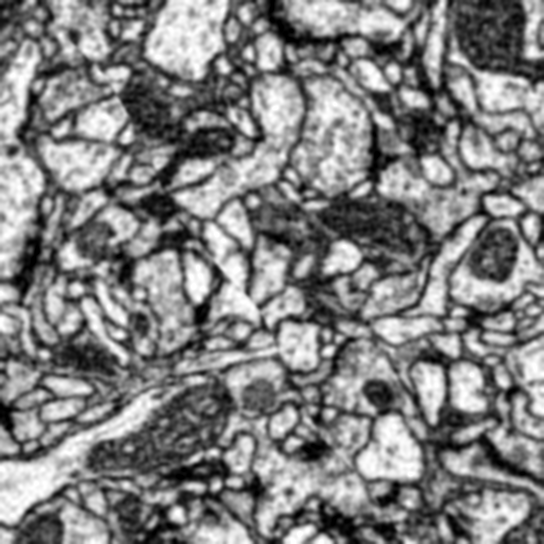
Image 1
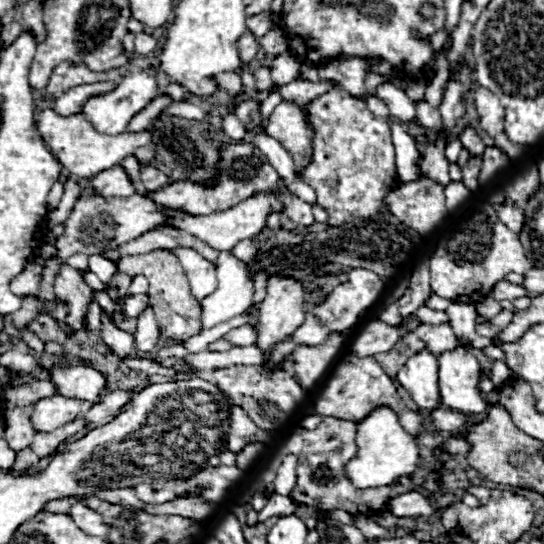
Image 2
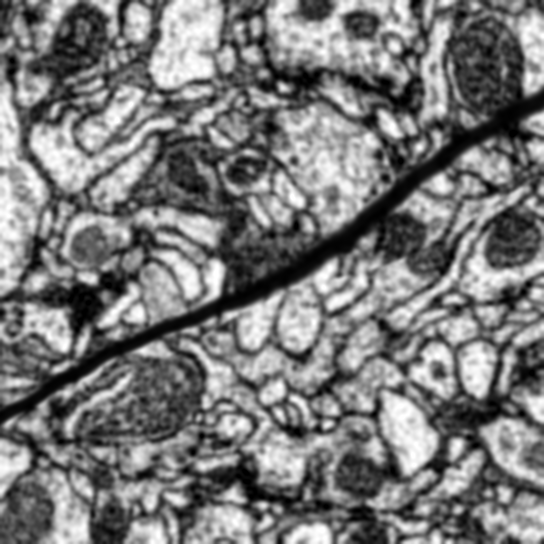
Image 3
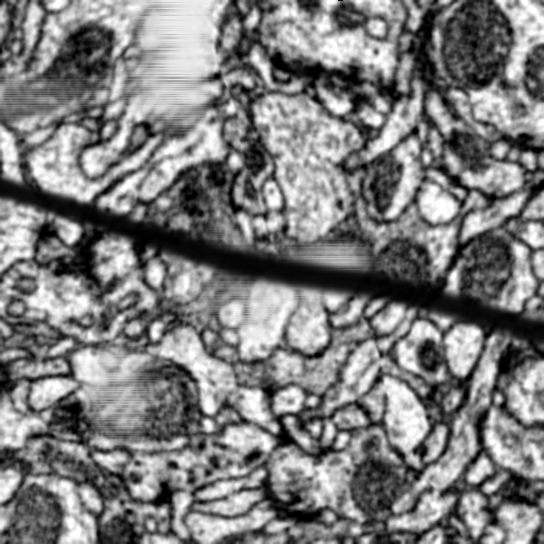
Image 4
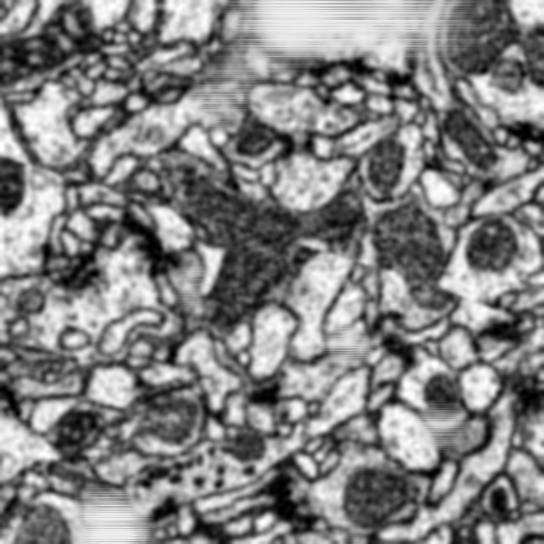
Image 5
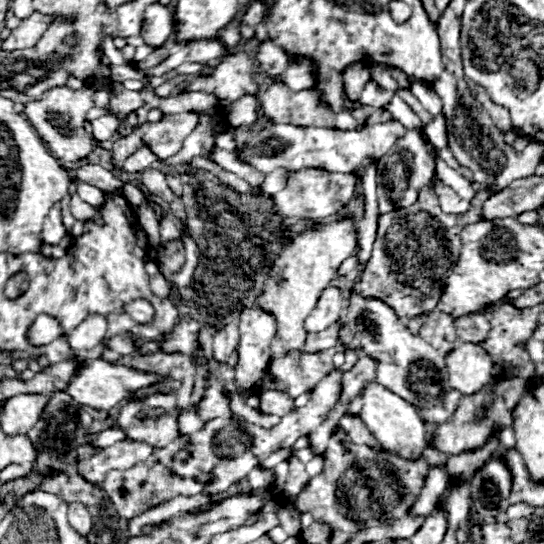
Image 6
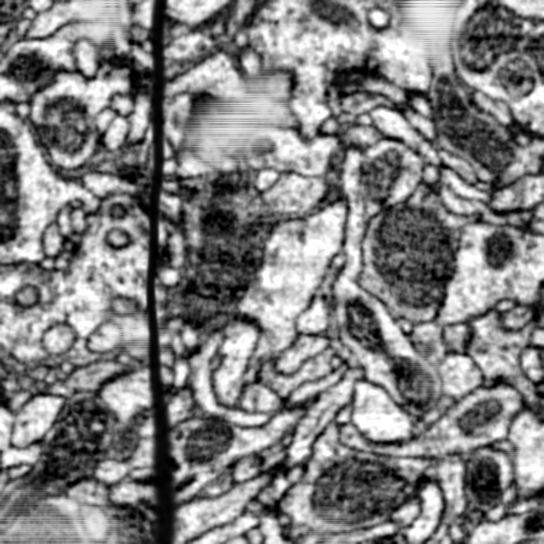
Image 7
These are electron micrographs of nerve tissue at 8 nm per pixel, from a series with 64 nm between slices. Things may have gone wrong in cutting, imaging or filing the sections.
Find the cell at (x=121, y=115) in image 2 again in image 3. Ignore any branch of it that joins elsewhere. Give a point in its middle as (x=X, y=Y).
(x=95, y=132)

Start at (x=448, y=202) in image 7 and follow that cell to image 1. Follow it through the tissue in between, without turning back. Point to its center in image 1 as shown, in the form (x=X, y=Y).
(x=434, y=167)

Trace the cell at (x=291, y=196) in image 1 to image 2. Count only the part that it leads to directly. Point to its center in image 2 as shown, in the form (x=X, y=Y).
(x=299, y=211)

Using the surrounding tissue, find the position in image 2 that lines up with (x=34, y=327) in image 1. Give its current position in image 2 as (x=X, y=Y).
(x=37, y=307)

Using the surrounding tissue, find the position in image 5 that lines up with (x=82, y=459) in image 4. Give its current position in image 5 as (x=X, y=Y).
(x=88, y=475)

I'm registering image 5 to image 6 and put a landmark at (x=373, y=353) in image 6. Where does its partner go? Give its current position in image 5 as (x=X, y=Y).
(x=390, y=362)

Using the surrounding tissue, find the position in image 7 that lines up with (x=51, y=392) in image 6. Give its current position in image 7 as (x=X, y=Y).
(x=73, y=393)

